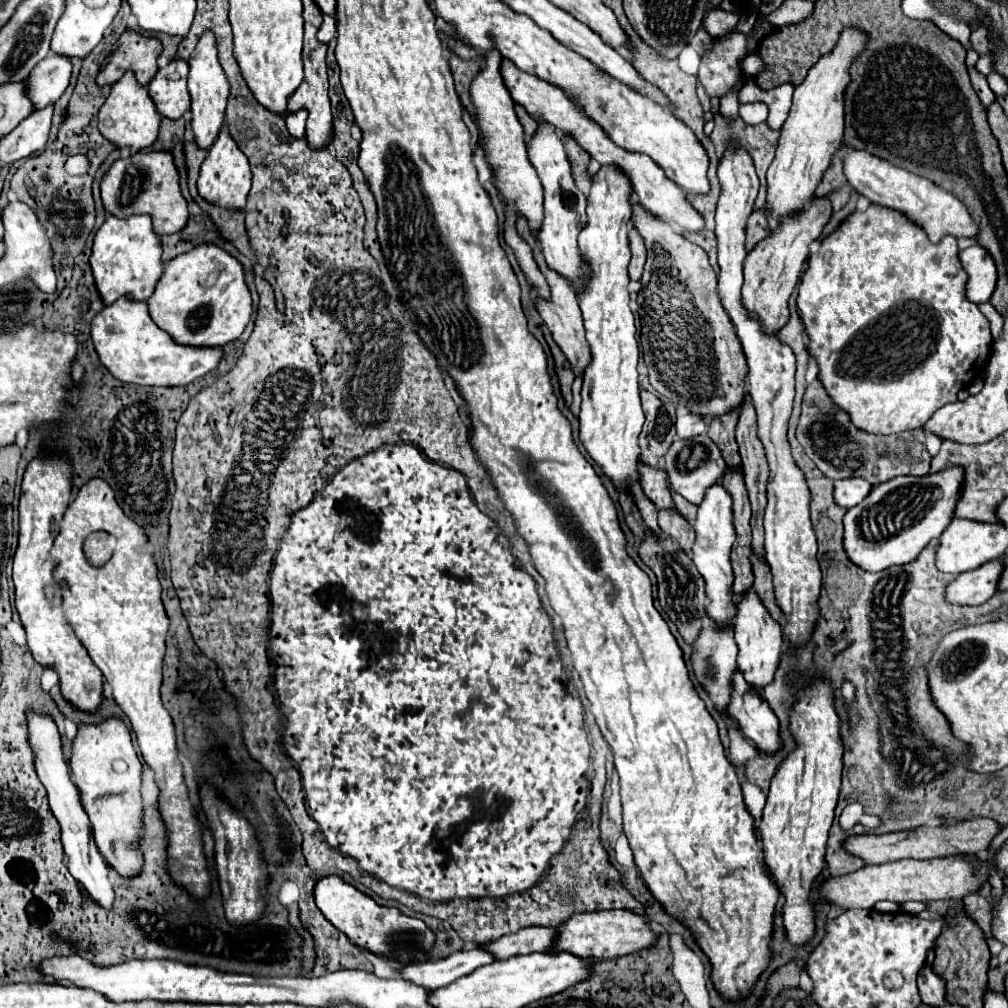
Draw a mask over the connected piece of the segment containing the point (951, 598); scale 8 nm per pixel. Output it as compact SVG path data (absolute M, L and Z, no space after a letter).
M990 560L988 564L982 564L980 568L974 568L972 572L958 574L954 582L946 588L946 600L952 604L982 604L986 602L1000 584L1002 576L1002 560Z

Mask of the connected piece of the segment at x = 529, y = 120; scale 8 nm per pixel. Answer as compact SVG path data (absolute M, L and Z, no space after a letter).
M516 104L516 114L518 114L518 120L520 120L520 124L524 126L524 132L526 132L526 140L534 134L534 130L536 130L536 120L520 106L520 104Z

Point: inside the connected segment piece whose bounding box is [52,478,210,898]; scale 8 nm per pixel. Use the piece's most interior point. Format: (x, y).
(116, 610)

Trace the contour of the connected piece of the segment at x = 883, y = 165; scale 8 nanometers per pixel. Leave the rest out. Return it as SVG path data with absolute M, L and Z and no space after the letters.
M844 142L836 148L836 156L842 160L844 176L856 192L864 194L870 202L900 210L902 214L912 218L916 224L920 224L932 242L940 242L940 238L946 234L954 234L956 238L960 238L960 236L974 238L976 236L976 226L974 226L968 210L964 208L964 204L960 204L960 200L956 200L950 192L944 192L930 180L916 176L908 170L896 168L894 164L888 164L886 160L872 156L870 152L860 152L856 148L848 148L848 144L844 144Z

